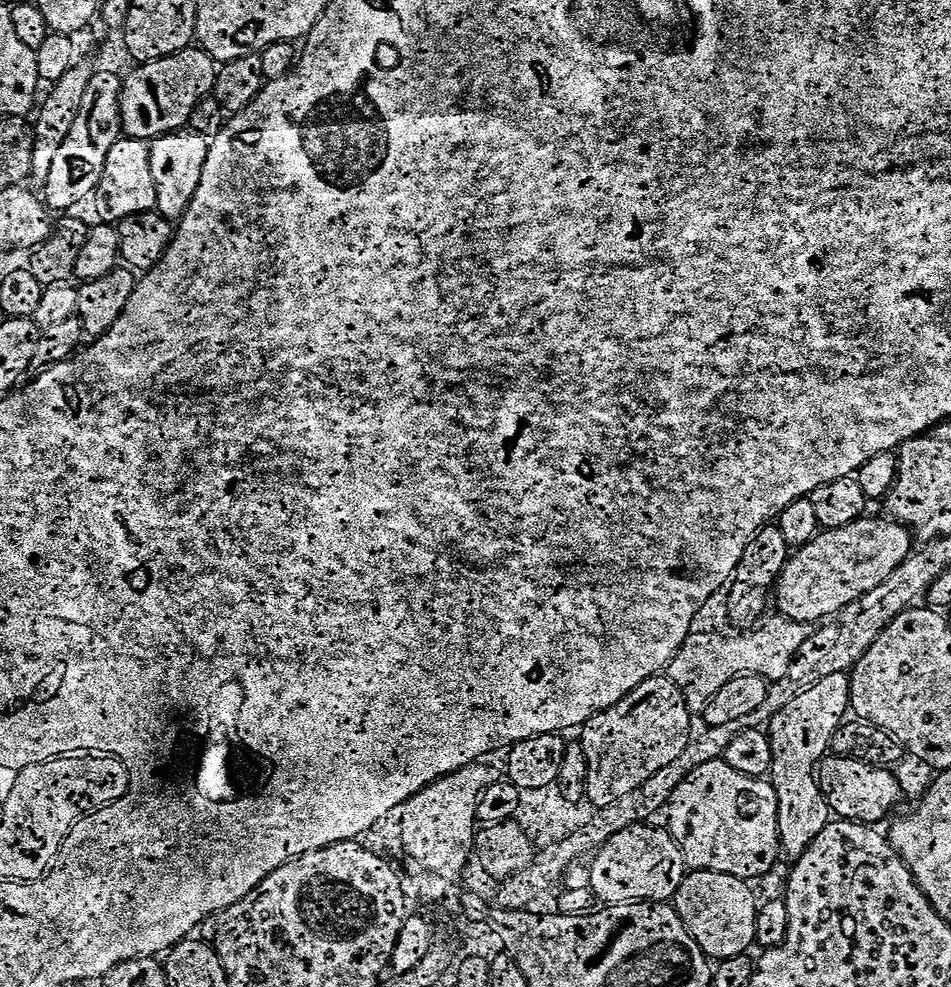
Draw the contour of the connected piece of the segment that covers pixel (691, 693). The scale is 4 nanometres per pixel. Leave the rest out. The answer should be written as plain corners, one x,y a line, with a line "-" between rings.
779,614
773,616
767,617
752,631
736,634
740,636
711,638
710,635
699,632
688,636
678,654
668,665
666,675
682,690
690,712
703,713
704,708
717,696
718,691
736,677
759,676
772,684
788,680
791,665
802,644
810,638
814,630
811,625
794,622
785,616

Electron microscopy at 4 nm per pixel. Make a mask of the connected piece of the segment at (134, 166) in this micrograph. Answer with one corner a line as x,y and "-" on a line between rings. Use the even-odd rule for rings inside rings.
121,138
114,142
106,158
100,185
94,193
96,212
103,223
116,226
131,215
150,212
156,206
154,173
150,170
150,144
147,140

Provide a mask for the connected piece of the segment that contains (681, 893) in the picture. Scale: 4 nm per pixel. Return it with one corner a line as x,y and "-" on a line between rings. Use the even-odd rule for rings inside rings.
689,871
677,889
674,897
674,907
682,918
686,930
692,935
695,947
701,948
705,956
719,962
735,956
743,956
749,951
748,947
756,944
756,913
758,899
752,893
753,885
746,880
739,880
730,874
717,872

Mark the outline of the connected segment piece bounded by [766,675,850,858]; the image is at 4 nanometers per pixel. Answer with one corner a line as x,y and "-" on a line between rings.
836,675
822,678
810,687
805,687
796,693
779,711
771,715
766,731
771,742
771,770
770,783
774,786
778,798
778,830
780,831
780,847
792,858
799,858
801,854
830,823
830,809
826,798
820,789
818,779
818,765
829,753
833,738
839,732
845,714
848,714
846,701
850,696
849,679
845,675

